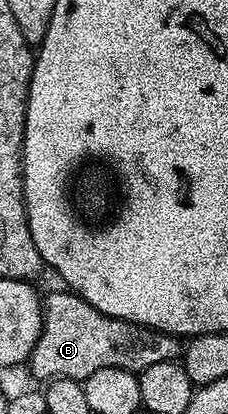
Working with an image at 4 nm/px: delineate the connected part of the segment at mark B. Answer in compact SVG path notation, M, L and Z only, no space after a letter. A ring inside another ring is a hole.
M61 292L45 294L42 303L40 339L28 362L29 370L39 382L49 383L56 379L83 382L92 371L100 371L100 367L120 367L140 374L152 367L152 363L173 361L179 356L179 338L170 333L109 317L93 309L78 294Z

